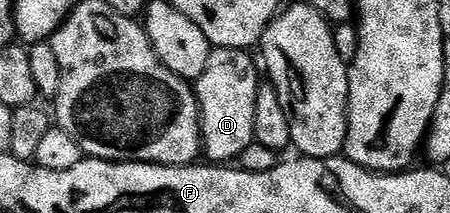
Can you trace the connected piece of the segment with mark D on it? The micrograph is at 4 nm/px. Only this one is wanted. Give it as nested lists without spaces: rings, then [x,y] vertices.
[[[212,49],[205,72],[194,79],[195,99],[199,101],[199,116],[203,124],[202,153],[211,164],[231,164],[245,148],[255,141],[253,112],[257,112],[257,92],[261,85],[261,70],[245,50]]]

